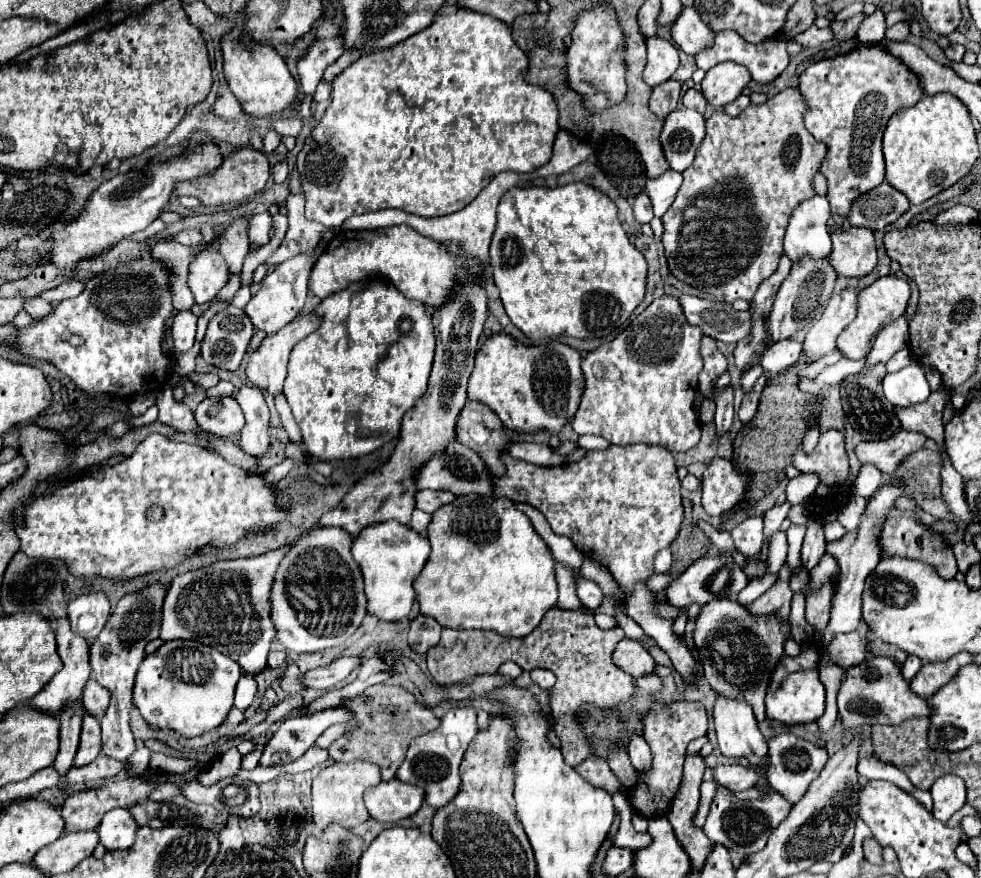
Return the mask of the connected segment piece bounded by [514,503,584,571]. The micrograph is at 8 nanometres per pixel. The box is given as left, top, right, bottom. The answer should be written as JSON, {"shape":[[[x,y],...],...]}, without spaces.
{"shape":[[[516,503],[514,507],[520,509],[520,511],[532,521],[536,533],[546,541],[548,549],[552,551],[552,555],[554,555],[554,559],[556,559],[558,563],[562,563],[562,565],[566,565],[566,567],[570,567],[570,569],[574,569],[574,571],[580,569],[580,565],[582,565],[582,561],[584,561],[584,555],[574,547],[574,543],[572,543],[568,537],[556,535],[556,533],[548,527],[548,521],[544,519],[544,515],[542,515],[540,511],[536,511],[534,507],[528,507],[528,505],[524,505],[524,503]]]}

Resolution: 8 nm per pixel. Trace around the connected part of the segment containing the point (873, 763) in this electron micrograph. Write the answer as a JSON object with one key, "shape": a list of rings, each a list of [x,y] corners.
{"shape":[[[872,753],[870,757],[860,759],[857,764],[857,772],[860,773],[860,775],[864,775],[866,779],[884,779],[884,781],[896,783],[900,789],[904,789],[906,793],[914,795],[924,807],[930,809],[930,801],[928,801],[926,791],[916,789],[916,787],[908,781],[908,777],[906,777],[898,767],[892,767],[890,763],[884,763],[882,759],[876,759],[876,753]]]}

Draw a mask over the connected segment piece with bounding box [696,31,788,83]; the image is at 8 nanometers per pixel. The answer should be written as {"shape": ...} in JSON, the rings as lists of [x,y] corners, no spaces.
{"shape":[[[722,31],[714,37],[714,47],[708,49],[708,51],[702,51],[696,55],[696,65],[704,71],[712,69],[714,65],[722,63],[722,61],[734,61],[738,65],[744,65],[748,67],[750,75],[754,81],[760,81],[760,83],[770,83],[774,81],[786,67],[788,67],[788,53],[786,53],[786,39],[782,37],[772,37],[764,43],[758,43],[758,45],[752,45],[748,41],[744,41],[738,33],[734,31]]]}

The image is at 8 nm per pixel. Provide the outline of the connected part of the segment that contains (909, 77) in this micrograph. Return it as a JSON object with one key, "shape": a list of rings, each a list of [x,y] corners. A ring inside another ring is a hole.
{"shape":[[[860,47],[834,59],[824,59],[810,65],[800,75],[800,91],[808,111],[804,115],[806,129],[812,137],[826,145],[826,157],[820,163],[820,173],[828,181],[826,199],[832,215],[848,223],[852,203],[884,181],[882,135],[888,119],[898,109],[914,107],[924,95],[916,75],[898,59],[880,47]]]}

